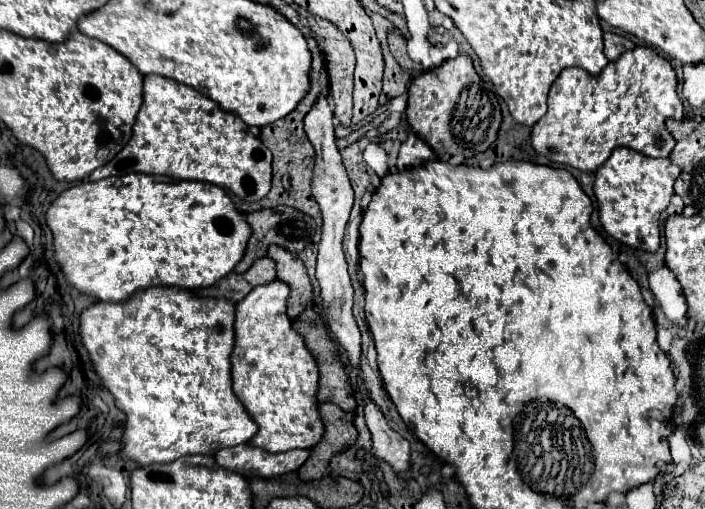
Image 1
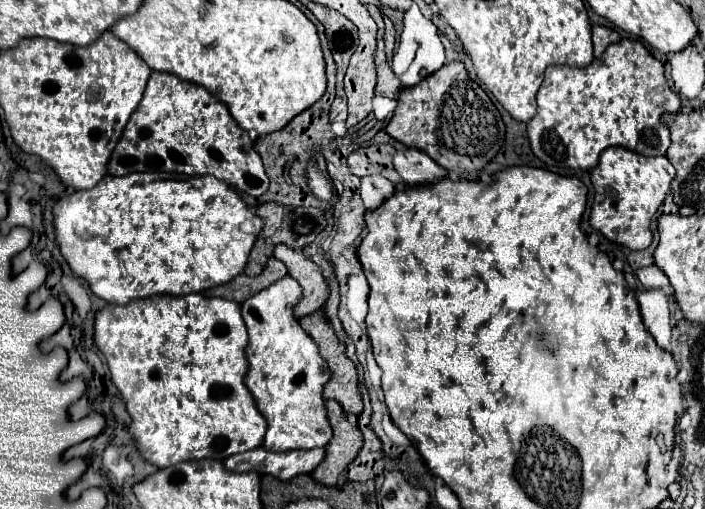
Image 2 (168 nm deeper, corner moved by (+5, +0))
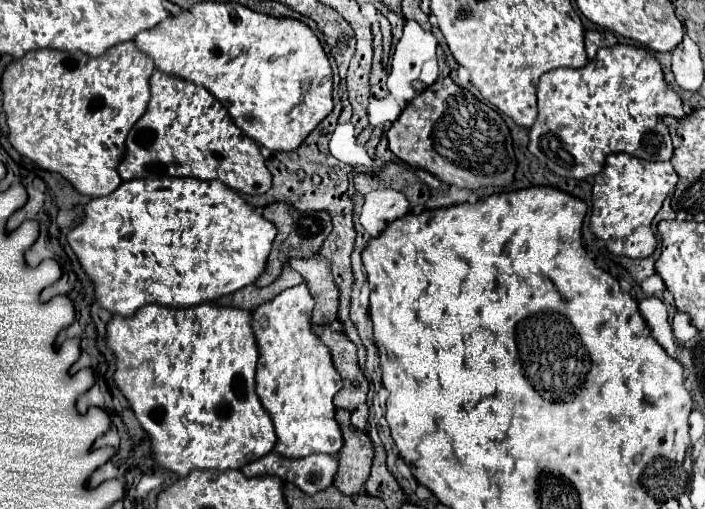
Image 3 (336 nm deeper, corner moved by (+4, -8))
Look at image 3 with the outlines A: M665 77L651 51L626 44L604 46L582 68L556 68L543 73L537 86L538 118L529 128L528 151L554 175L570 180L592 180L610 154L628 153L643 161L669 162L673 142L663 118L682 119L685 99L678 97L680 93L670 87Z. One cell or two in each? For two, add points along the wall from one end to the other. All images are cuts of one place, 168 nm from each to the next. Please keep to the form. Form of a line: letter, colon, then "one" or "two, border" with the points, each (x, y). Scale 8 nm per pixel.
A: one

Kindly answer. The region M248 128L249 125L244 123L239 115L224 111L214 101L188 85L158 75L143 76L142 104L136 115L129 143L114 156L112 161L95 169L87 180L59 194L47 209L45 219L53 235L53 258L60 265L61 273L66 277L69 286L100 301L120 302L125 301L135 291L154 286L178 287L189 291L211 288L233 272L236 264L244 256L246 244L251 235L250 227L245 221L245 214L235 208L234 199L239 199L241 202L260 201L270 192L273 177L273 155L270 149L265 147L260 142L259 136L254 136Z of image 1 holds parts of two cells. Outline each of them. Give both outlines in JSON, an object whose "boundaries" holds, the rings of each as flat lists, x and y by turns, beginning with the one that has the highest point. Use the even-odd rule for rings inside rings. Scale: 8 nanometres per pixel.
{"boundaries":[[[158,75,143,76,143,98,136,115,133,133,129,143,114,156,112,161,95,169,87,181,101,181,108,177,130,173,155,173,171,179,205,181,225,189,234,199,241,202,255,202,270,192,273,177,273,155,260,142,259,136,251,133,249,125,229,111,224,111,214,101,201,95,192,87]],[[130,173,95,182,83,180,80,184,71,186,57,196,50,208,47,209,45,219,53,235,53,258,60,265,61,273,66,277,69,286,76,288,84,295,105,302,125,301,135,291,149,289,149,287,154,286,178,287,189,291,199,288,211,288,219,280,233,272,236,264,244,256,246,244,251,235,250,227,245,221,245,214,235,208,234,197,225,192,222,187,205,181,171,179,171,177,160,176,155,173]]]}

